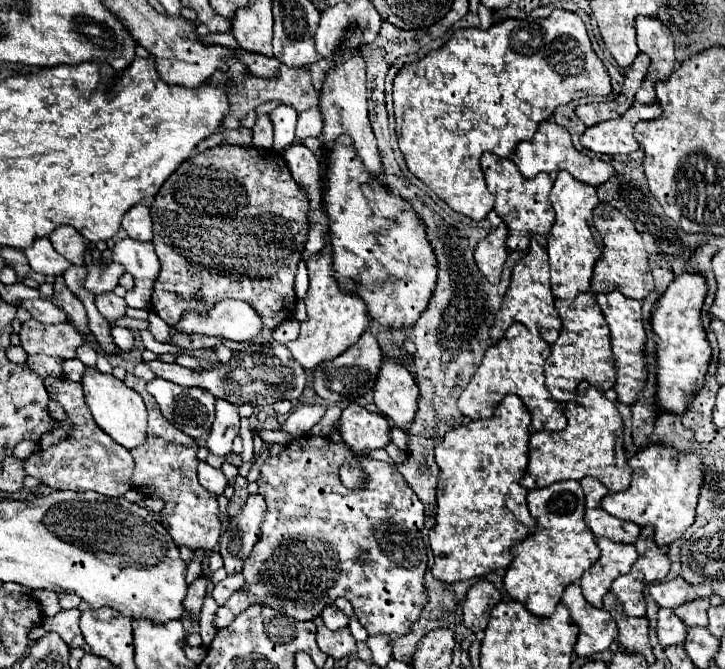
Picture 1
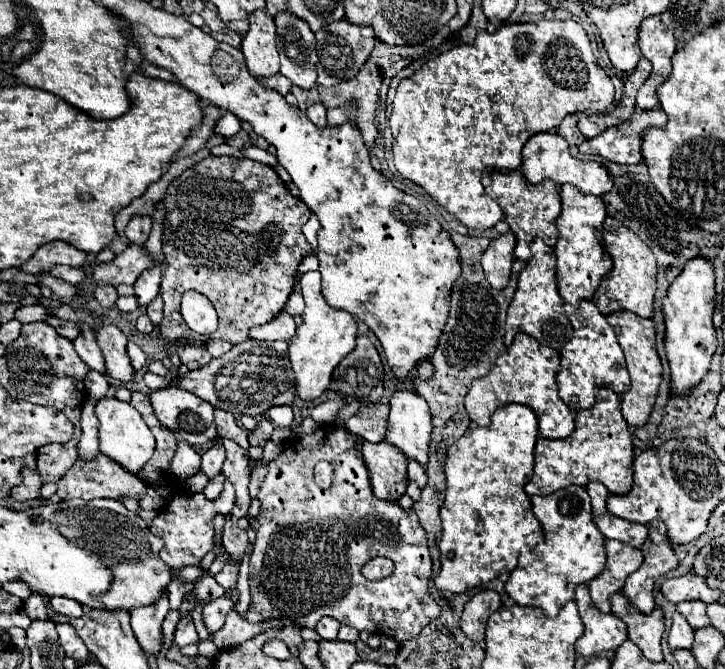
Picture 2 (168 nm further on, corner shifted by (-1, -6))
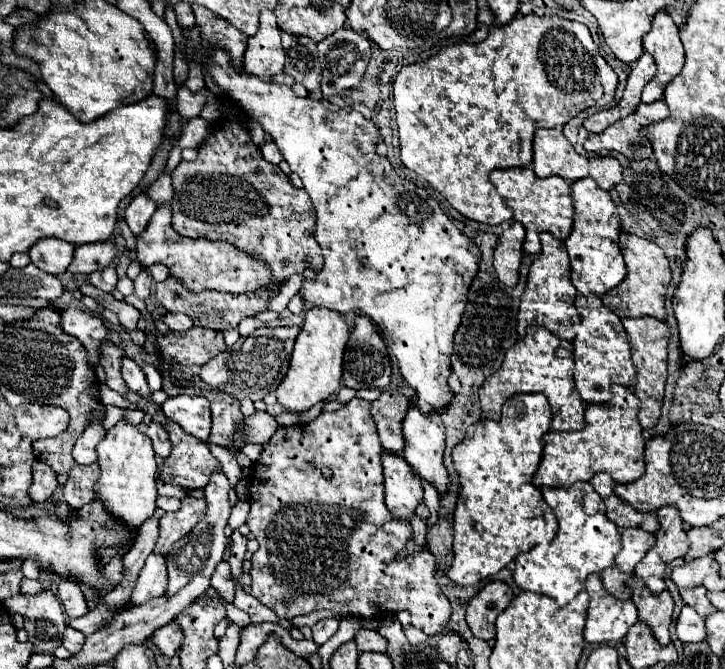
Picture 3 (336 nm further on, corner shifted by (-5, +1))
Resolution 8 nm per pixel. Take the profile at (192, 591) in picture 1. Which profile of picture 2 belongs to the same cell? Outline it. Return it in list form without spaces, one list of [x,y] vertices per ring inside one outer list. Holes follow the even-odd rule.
[[[187,612],[187,614],[183,614],[183,618],[177,624],[175,644],[177,646],[187,646],[187,644],[197,644],[197,642],[199,642],[199,634],[197,634],[197,628],[193,624],[191,612]]]

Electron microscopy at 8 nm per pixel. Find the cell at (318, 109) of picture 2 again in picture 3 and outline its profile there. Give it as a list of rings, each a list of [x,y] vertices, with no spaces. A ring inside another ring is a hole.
[[[339,29],[331,37],[317,43],[317,51],[319,51],[321,69],[323,69],[323,77],[321,77],[323,99],[329,99],[331,95],[337,95],[343,89],[359,87],[371,57],[371,41],[367,41],[365,35],[355,33],[353,29]]]

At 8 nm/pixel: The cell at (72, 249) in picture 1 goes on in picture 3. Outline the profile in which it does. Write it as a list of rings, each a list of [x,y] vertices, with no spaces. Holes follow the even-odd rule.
[[[43,239],[31,247],[29,257],[39,269],[43,269],[51,275],[61,275],[67,271],[73,251],[75,251],[75,245],[71,245],[67,241]]]

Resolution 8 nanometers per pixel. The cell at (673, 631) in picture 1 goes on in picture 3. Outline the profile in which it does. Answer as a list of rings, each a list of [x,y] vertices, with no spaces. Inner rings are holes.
[[[689,605],[681,609],[681,615],[677,619],[677,637],[683,643],[695,643],[695,641],[705,641],[707,631],[705,631],[705,619]]]

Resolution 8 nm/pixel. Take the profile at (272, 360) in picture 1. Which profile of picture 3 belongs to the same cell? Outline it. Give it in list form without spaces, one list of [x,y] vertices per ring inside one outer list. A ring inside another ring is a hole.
[[[259,327],[249,337],[241,337],[235,347],[229,347],[227,351],[211,359],[207,365],[203,365],[201,379],[223,391],[229,387],[229,393],[237,399],[263,399],[267,393],[279,387],[279,381],[283,381],[299,331],[301,327]]]

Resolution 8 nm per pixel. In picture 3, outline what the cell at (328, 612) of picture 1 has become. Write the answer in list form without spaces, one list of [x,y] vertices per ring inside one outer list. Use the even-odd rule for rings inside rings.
[[[321,619],[319,623],[315,623],[311,629],[313,629],[313,641],[317,645],[323,645],[327,639],[331,639],[335,635],[339,627],[339,621],[337,619]]]

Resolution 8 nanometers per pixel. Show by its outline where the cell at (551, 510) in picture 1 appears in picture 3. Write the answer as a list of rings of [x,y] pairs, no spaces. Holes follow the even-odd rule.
[[[575,483],[569,489],[541,487],[541,493],[559,521],[559,531],[549,545],[539,544],[531,551],[517,555],[513,579],[523,591],[547,595],[547,597],[555,599],[559,607],[563,607],[579,591],[583,591],[587,575],[601,573],[603,569],[613,565],[615,557],[621,551],[621,533],[619,533],[617,525],[607,519],[605,505],[589,483]],[[583,497],[591,497],[599,503],[599,511],[595,515],[587,515],[581,509]]]

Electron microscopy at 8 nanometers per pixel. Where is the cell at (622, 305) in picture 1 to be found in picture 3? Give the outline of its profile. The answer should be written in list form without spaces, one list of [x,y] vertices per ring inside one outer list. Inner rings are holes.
[[[627,317],[623,319],[623,327],[627,331],[631,349],[633,349],[633,363],[637,369],[637,383],[635,383],[635,395],[641,401],[641,411],[639,411],[639,421],[643,429],[651,429],[657,425],[659,415],[661,415],[661,405],[663,405],[663,389],[667,381],[667,347],[669,347],[669,327],[659,321],[659,319],[649,319],[649,317]]]

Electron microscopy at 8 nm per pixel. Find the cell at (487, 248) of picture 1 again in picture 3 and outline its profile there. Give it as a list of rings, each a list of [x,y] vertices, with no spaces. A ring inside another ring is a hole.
[[[517,221],[511,223],[509,229],[505,229],[499,237],[493,265],[495,273],[501,283],[507,287],[515,287],[519,281],[519,267],[523,259],[523,241],[525,241],[525,227]]]

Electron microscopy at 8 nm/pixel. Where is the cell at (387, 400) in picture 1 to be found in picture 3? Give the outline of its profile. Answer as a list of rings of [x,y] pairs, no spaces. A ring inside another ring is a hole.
[[[411,405],[411,409],[407,411],[407,417],[403,421],[403,435],[405,435],[405,451],[403,451],[403,459],[409,463],[411,471],[421,479],[431,483],[439,497],[443,497],[447,493],[447,487],[451,483],[449,473],[443,465],[443,451],[445,451],[445,425],[441,421],[441,417],[437,415],[423,415],[419,413],[419,409],[415,405]]]

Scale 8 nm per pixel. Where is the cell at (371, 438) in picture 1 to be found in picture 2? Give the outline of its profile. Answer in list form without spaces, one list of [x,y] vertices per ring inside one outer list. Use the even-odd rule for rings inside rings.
[[[357,438],[357,448],[369,470],[371,490],[377,498],[397,500],[407,488],[407,456],[387,442],[367,442]]]

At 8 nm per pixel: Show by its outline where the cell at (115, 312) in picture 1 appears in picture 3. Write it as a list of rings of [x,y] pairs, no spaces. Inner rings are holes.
[[[107,267],[107,269],[99,269],[99,271],[95,271],[95,273],[89,273],[87,279],[89,279],[91,285],[95,285],[95,287],[107,291],[107,293],[115,291],[115,285],[117,285],[115,267]]]

